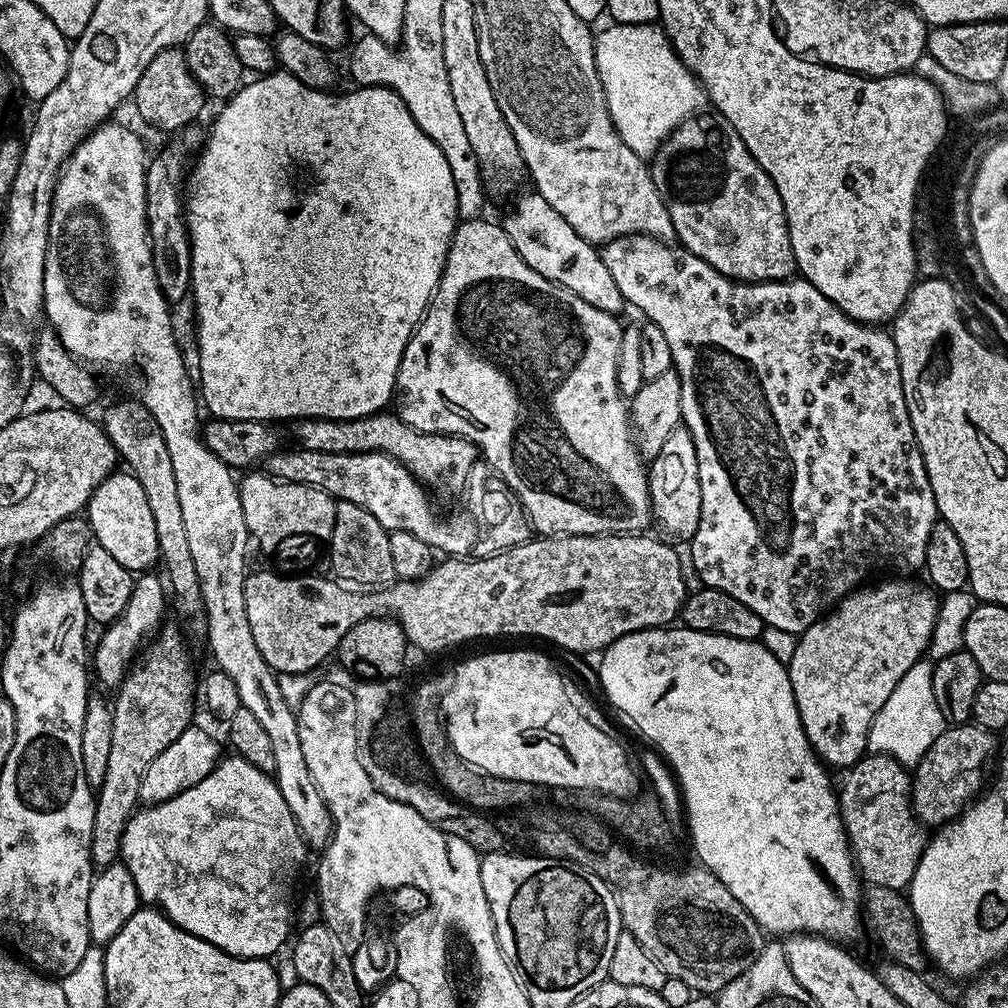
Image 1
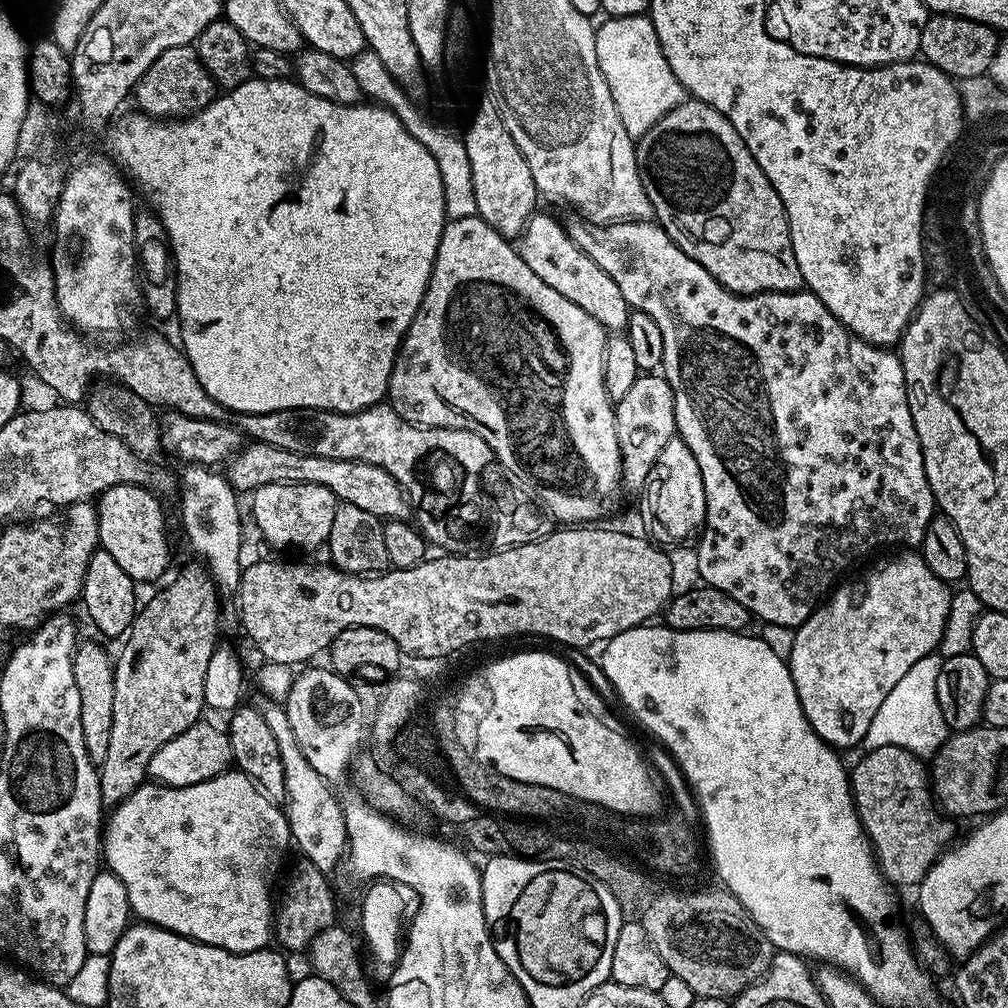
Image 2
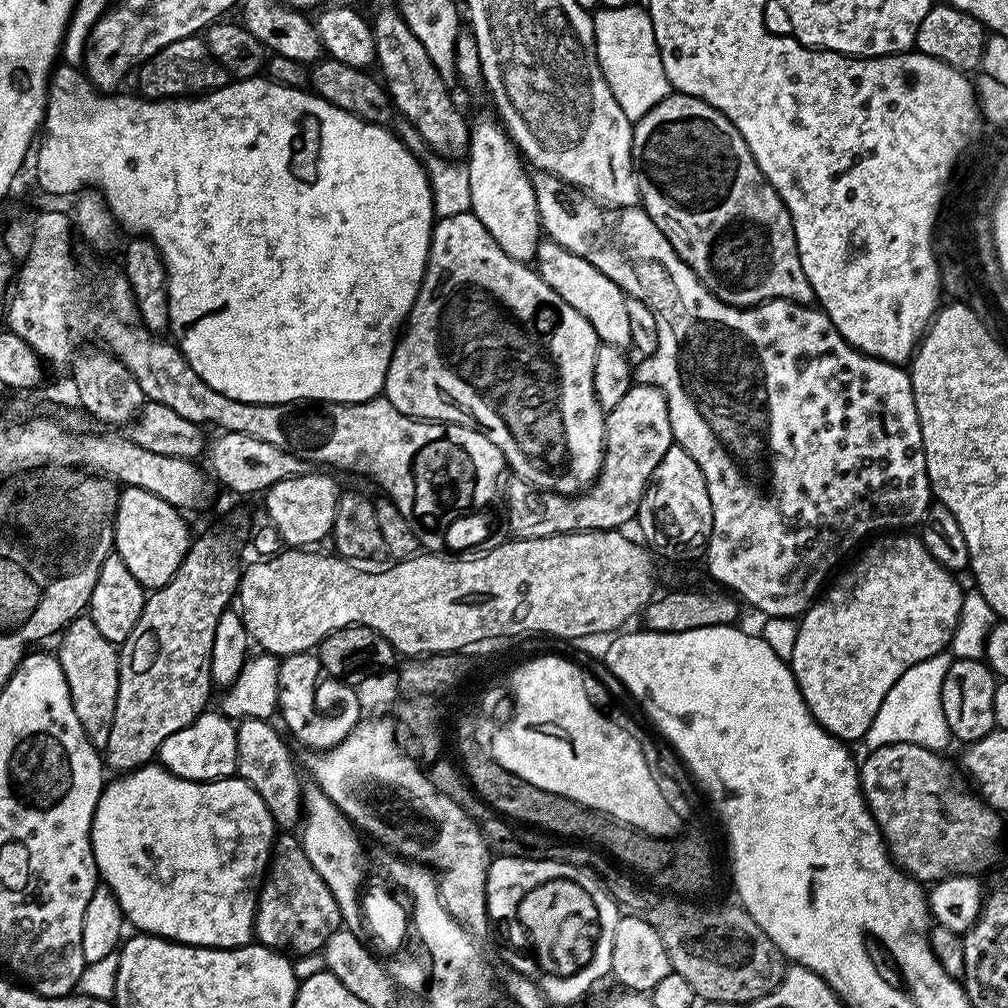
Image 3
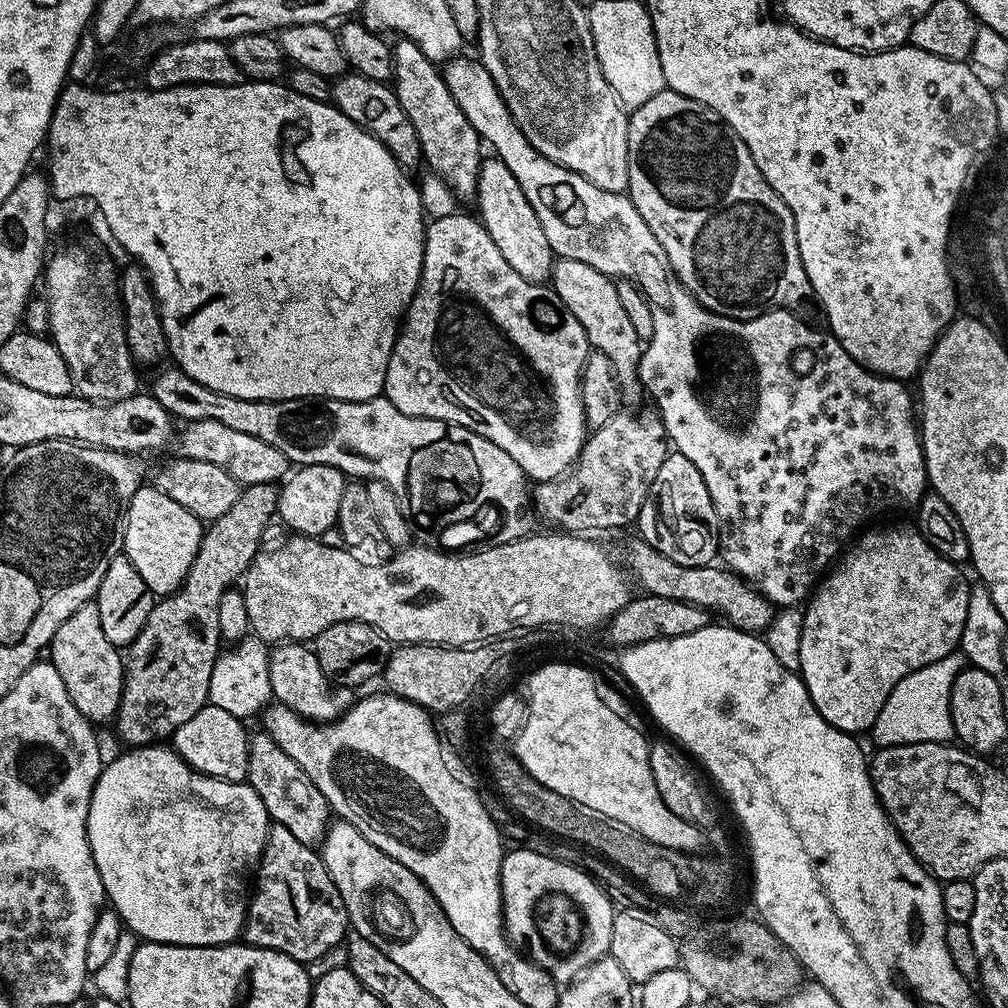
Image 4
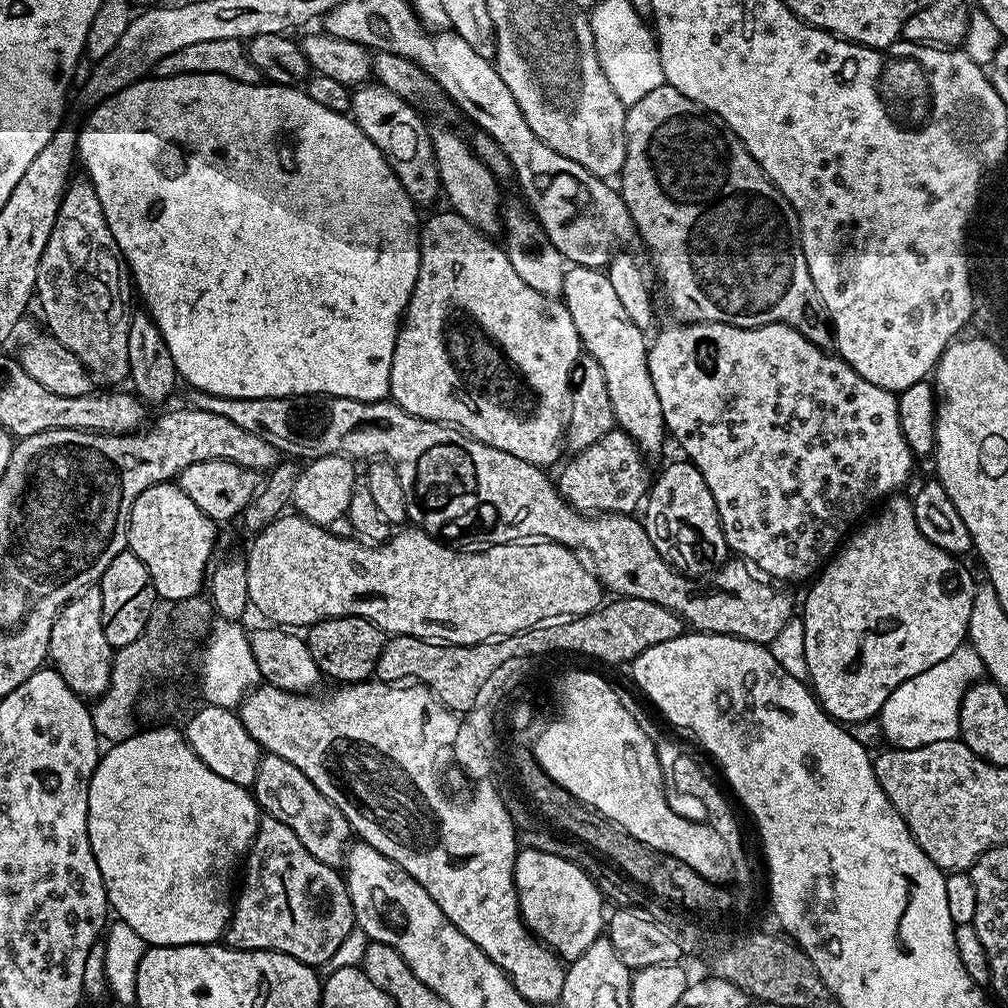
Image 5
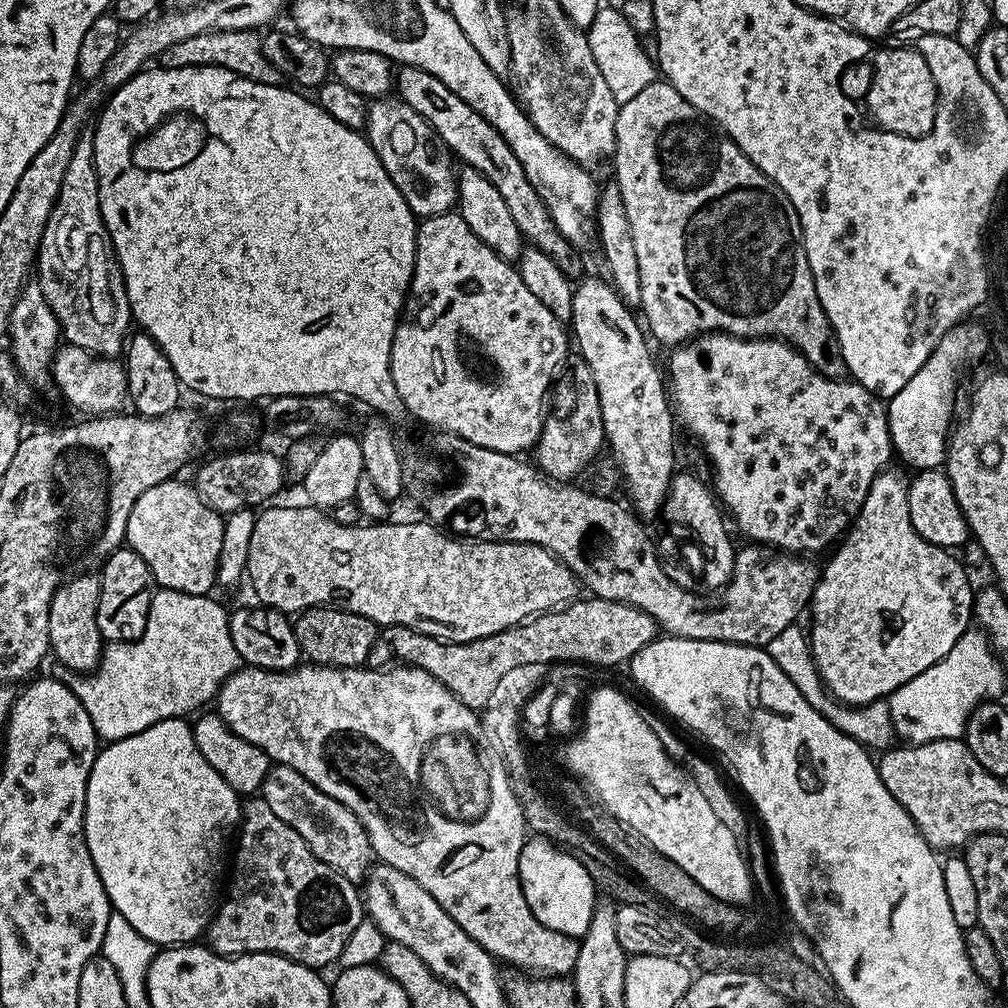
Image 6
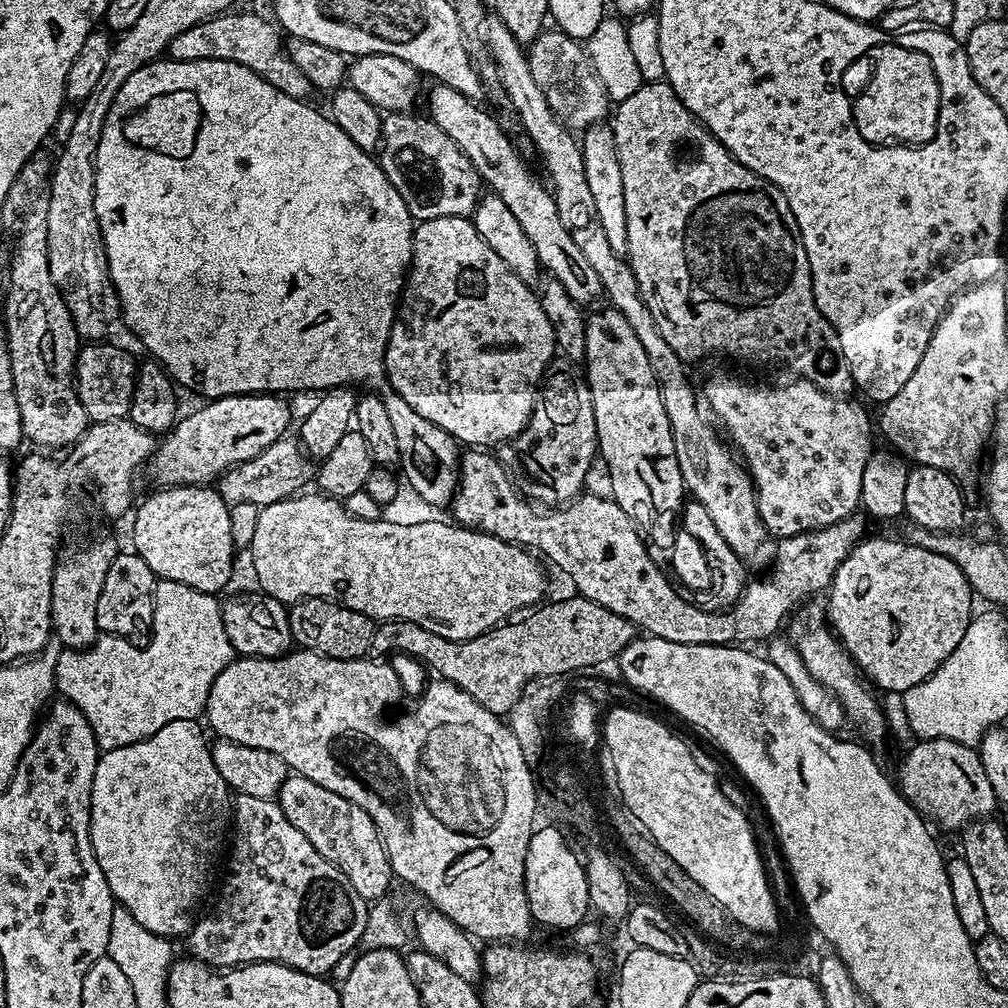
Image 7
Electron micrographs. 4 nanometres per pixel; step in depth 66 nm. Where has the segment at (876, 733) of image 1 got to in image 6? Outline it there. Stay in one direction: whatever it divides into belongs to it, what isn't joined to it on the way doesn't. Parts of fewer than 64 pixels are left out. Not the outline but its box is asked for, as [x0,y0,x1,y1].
[886,630,1005,744]

